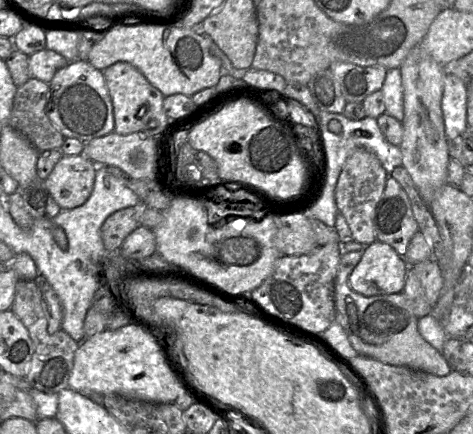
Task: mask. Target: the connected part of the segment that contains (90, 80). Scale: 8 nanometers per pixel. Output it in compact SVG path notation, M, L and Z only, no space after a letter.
M88 61L68 62L49 82L46 113L64 138L89 142L114 132L113 105L103 71L94 68Z

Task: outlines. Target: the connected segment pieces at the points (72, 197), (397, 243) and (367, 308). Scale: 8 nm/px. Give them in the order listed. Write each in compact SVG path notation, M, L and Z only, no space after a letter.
M84 154L75 156L63 156L57 162L52 172L44 180L44 183L49 194L52 196L52 198L55 200L55 202L59 205L59 207L62 210L69 210L79 207L88 200L93 190L95 174L98 165L106 165L106 164L95 164L93 161L88 159Z
M391 176L376 206L373 227L376 240L390 245L401 257L419 231L408 195Z
M363 248L342 254L334 281L335 321L344 329L351 346L359 355L384 364L405 366L438 377L447 376L452 371L450 366L442 354L419 333L419 319L414 315L403 293L365 297L350 288L348 277L362 254Z

